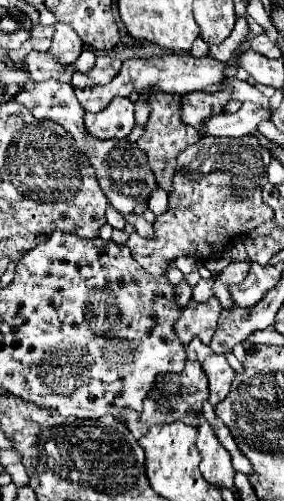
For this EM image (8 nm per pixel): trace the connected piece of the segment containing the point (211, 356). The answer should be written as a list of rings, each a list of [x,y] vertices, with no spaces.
[[[199,339],[191,341],[191,353],[189,353],[189,345],[187,345],[187,357],[201,363],[201,367],[209,379],[209,403],[217,405],[229,393],[235,371],[231,369],[231,365],[227,363],[227,359],[223,355],[213,353]]]

